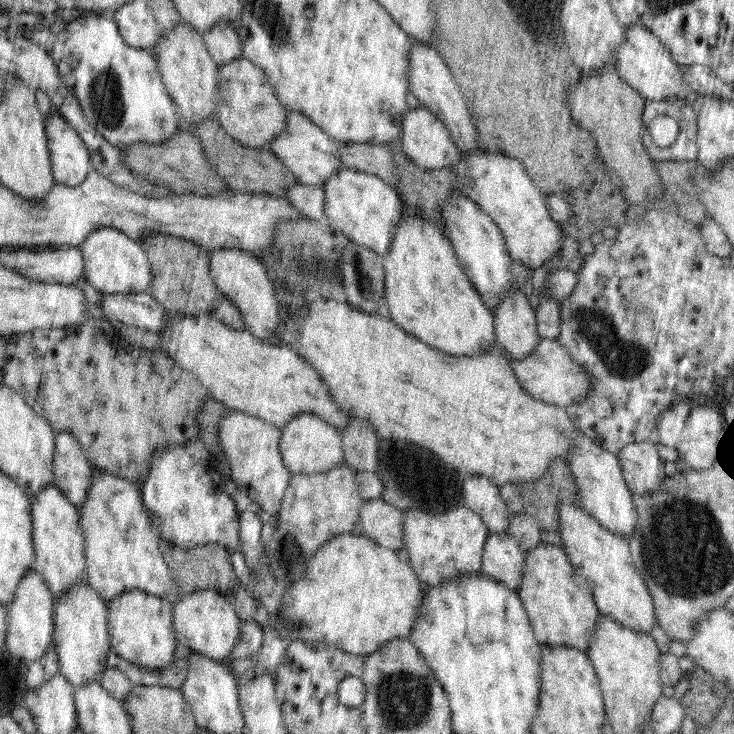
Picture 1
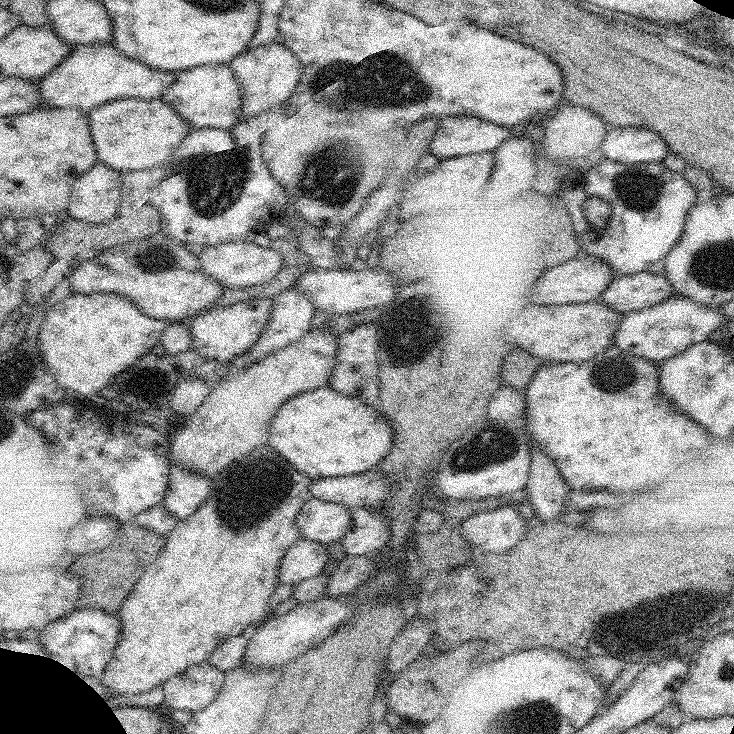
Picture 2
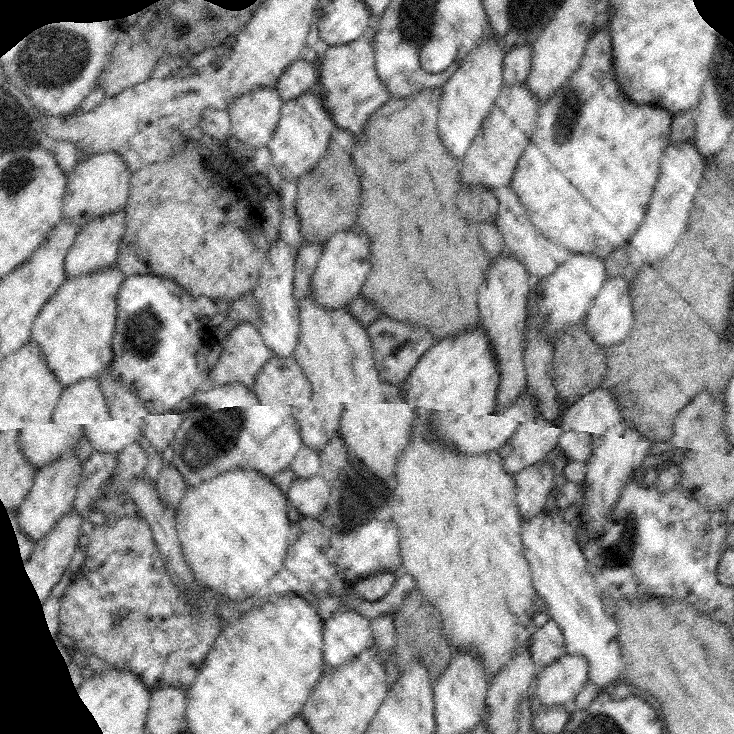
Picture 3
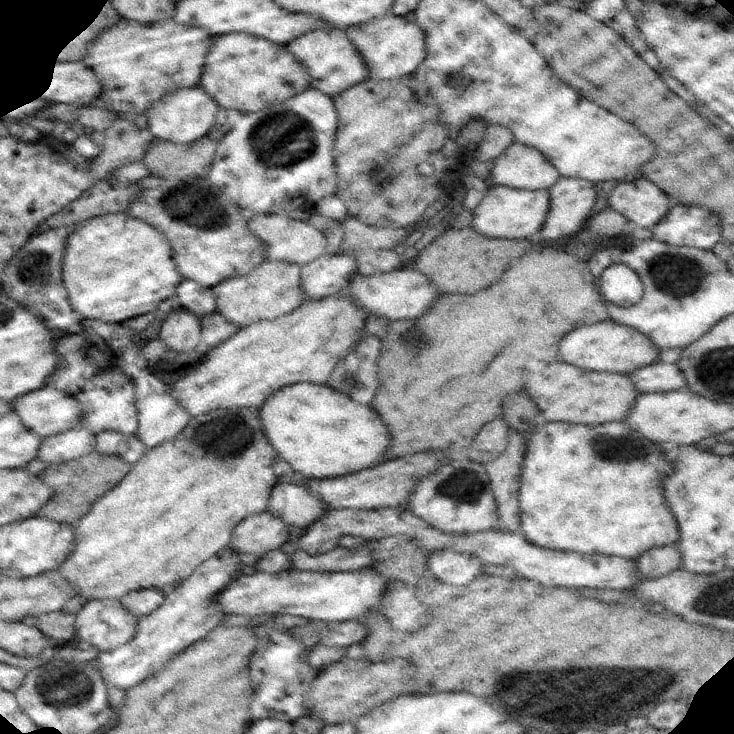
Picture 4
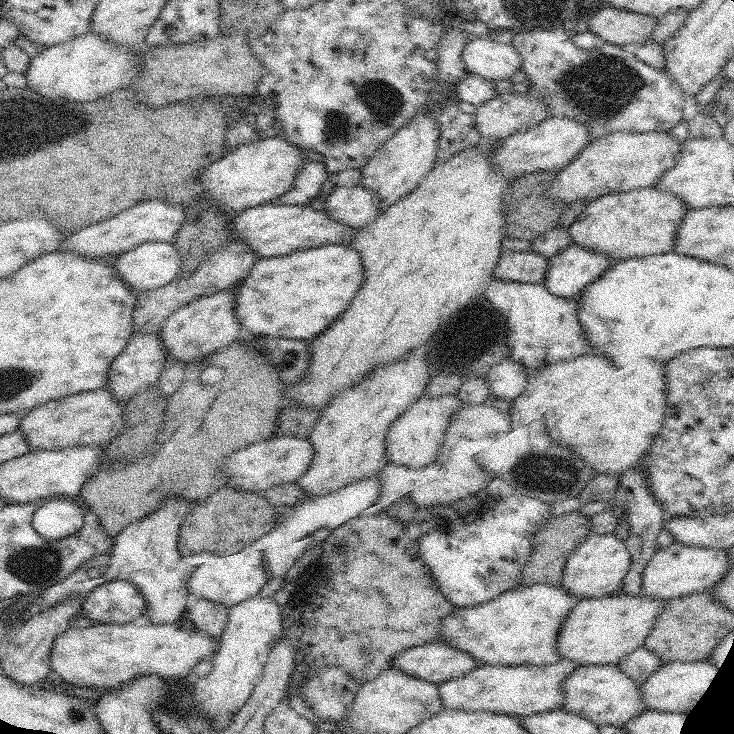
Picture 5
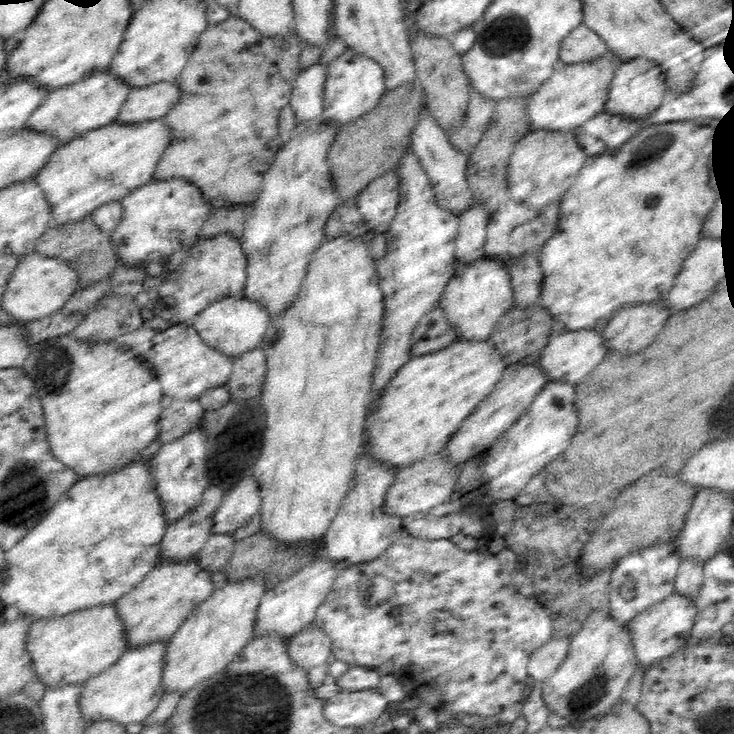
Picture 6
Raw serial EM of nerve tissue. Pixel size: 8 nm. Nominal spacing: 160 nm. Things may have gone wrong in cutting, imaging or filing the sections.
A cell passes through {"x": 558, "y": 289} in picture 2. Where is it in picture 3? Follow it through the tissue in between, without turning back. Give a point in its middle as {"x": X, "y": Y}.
{"x": 468, "y": 96}

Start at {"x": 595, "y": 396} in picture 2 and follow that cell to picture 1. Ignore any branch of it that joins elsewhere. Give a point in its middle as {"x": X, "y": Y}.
{"x": 333, "y": 54}

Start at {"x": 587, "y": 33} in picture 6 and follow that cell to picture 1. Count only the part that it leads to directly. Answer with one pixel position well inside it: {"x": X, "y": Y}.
{"x": 142, "y": 22}

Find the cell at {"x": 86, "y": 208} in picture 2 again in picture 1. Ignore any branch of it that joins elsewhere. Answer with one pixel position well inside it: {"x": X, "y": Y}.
{"x": 206, "y": 624}

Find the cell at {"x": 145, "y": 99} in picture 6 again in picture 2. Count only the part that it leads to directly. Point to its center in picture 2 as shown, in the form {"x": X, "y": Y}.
{"x": 208, "y": 96}

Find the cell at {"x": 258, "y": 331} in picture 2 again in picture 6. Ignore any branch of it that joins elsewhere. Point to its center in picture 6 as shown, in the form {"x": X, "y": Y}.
{"x": 236, "y": 325}

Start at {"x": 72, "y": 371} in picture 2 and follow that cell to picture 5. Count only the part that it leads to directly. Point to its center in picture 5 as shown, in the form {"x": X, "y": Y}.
{"x": 607, "y": 405}

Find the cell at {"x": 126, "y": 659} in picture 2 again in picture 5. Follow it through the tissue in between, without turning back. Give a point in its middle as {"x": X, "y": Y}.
{"x": 437, "y": 249}

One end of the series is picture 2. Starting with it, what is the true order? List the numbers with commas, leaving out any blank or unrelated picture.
2, 4, 3, 5, 1, 6

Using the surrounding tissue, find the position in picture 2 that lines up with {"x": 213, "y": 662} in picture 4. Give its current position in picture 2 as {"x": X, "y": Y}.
{"x": 315, "y": 686}

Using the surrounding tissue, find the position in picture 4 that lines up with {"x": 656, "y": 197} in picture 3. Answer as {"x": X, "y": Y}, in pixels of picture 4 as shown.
{"x": 613, "y": 560}

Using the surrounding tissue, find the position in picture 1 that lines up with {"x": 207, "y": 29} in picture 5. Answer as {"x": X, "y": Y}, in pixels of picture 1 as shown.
{"x": 675, "y": 169}

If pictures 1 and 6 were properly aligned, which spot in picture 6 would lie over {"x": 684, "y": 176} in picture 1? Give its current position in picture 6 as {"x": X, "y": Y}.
{"x": 589, "y": 624}

